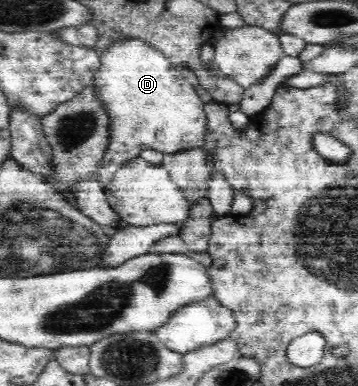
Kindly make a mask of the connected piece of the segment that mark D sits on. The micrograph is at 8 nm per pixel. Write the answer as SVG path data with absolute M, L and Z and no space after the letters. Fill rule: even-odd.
M136 39L113 44L100 57L101 66L93 78L93 85L97 87L97 97L111 122L108 150L95 173L101 184L106 185L125 161L139 157L143 149L175 154L181 150L207 147L206 103L167 57Z

